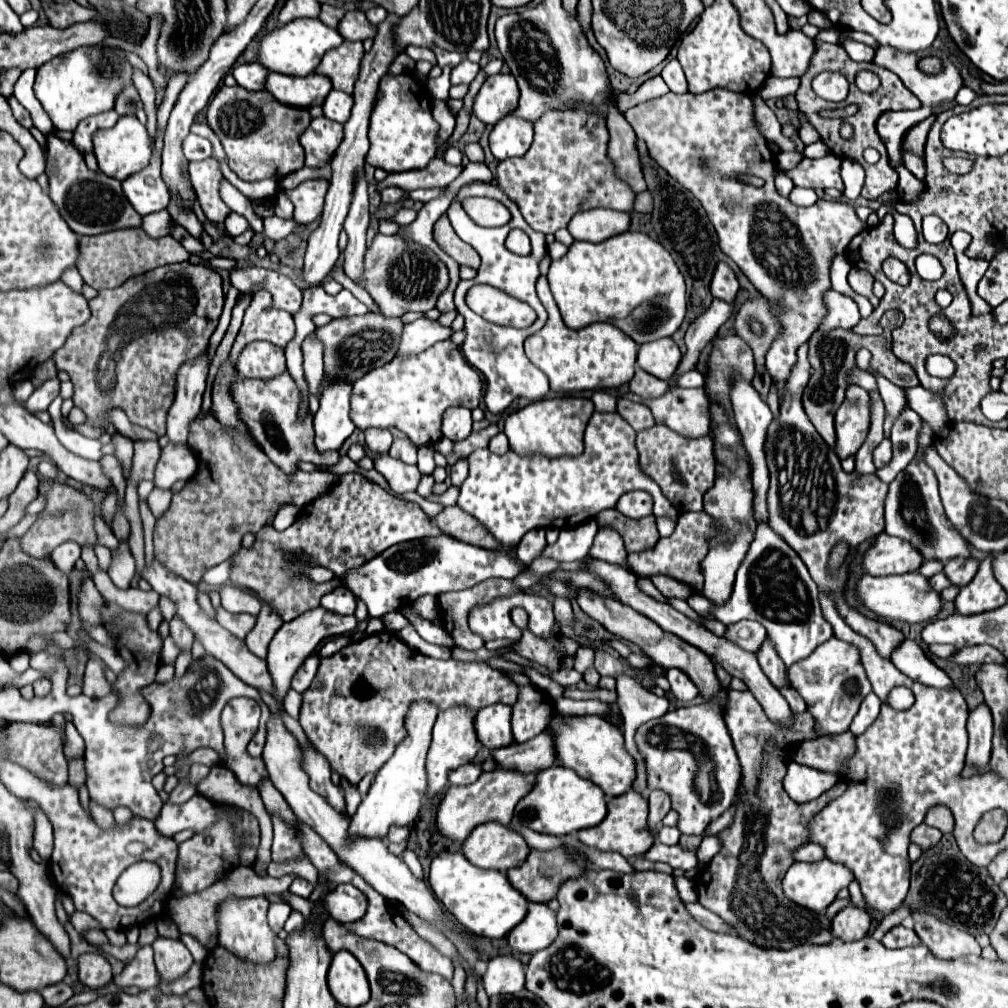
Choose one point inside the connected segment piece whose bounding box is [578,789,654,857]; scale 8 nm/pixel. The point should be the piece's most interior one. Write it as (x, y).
(623, 830)

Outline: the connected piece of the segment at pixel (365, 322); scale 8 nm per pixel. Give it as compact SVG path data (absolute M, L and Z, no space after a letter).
M366 313L362 317L332 319L328 325L318 327L316 333L324 343L324 373L328 379L356 381L364 377L372 367L382 367L394 359L404 321L400 317L388 319L380 313Z

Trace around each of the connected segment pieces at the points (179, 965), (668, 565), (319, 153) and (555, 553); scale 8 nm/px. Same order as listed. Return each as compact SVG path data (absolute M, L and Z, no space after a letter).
M158 937L152 943L154 949L154 961L156 961L156 969L162 975L164 983L160 985L160 989L164 993L170 993L168 983L182 977L190 965L194 963L190 951L184 947L184 943L180 943L180 939L168 939L168 937Z
M680 513L674 533L666 539L660 539L652 549L630 553L628 565L636 575L662 573L690 585L694 593L700 593L700 571L696 571L696 567L700 567L700 559L704 559L704 551L708 551L708 535L712 535L712 519L708 519L708 513Z
M328 117L312 119L310 127L300 137L300 143L306 151L306 165L324 167L326 163L330 163L342 137L344 137L344 133L342 133L340 123L336 123Z
M590 519L588 523L582 523L580 527L562 529L558 541L554 545L548 545L542 553L542 557L552 557L558 561L584 559L584 557L588 557L596 531L598 531L598 525L594 519Z

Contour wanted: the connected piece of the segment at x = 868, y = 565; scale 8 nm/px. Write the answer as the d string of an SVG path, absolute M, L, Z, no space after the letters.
M882 533L864 557L864 571L870 575L902 575L918 571L922 559L924 557L912 543Z

